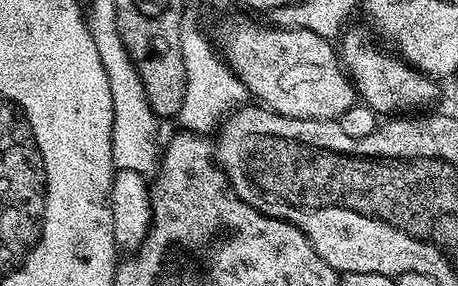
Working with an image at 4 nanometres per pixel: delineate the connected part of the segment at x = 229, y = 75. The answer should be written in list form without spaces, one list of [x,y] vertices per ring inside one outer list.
[[[196,28],[189,32],[187,29],[182,35],[182,62],[186,62],[186,98],[182,98],[179,127],[186,132],[208,134],[212,127],[212,131],[217,127],[221,117],[241,107],[249,99],[250,93],[224,63],[223,55],[217,49],[215,52],[211,42]]]

